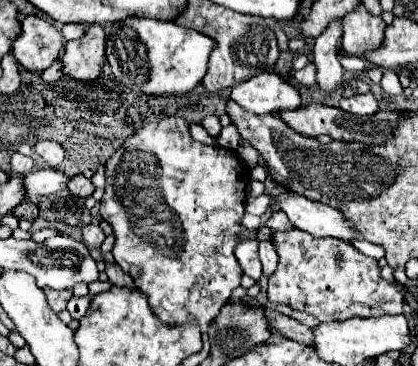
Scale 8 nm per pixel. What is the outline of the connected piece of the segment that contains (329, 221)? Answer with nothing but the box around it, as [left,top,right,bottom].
[276,193,358,243]

